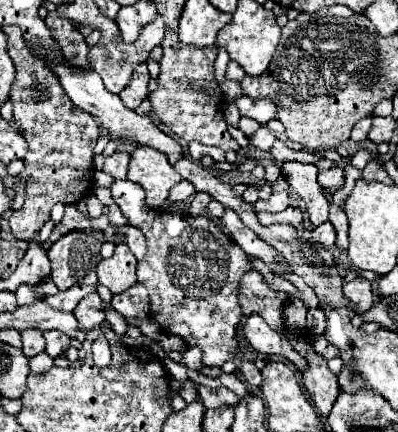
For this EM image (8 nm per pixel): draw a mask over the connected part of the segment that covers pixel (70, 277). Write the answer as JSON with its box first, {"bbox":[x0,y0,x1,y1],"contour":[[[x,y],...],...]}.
{"bbox":[49,231,101,291],"contour":[[[69,231],[49,249],[51,279],[65,291],[71,285],[95,285],[95,267],[101,261],[101,243],[93,233]]]}

